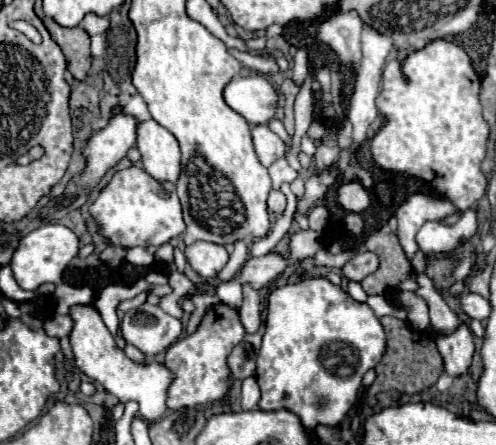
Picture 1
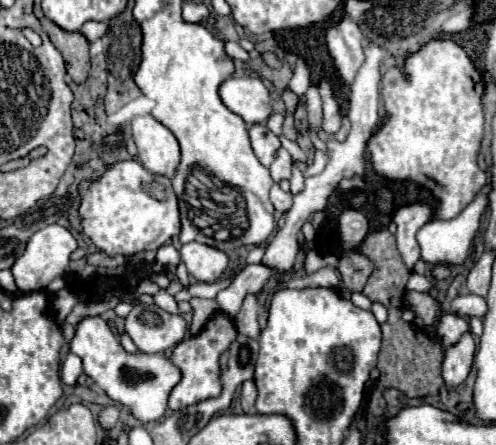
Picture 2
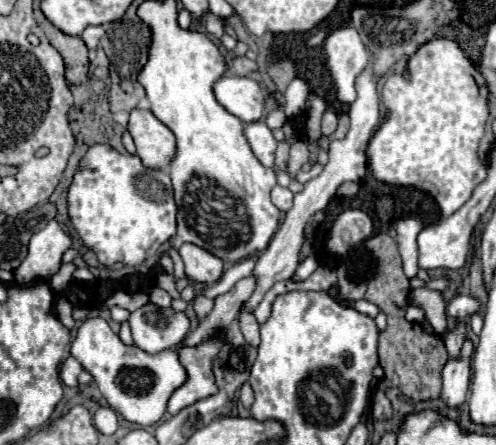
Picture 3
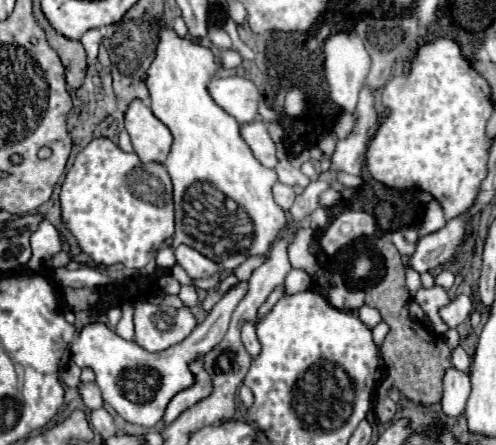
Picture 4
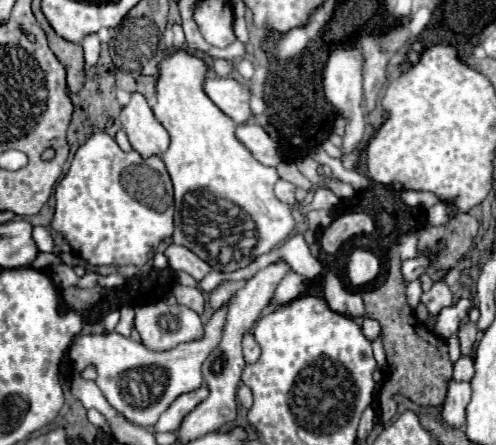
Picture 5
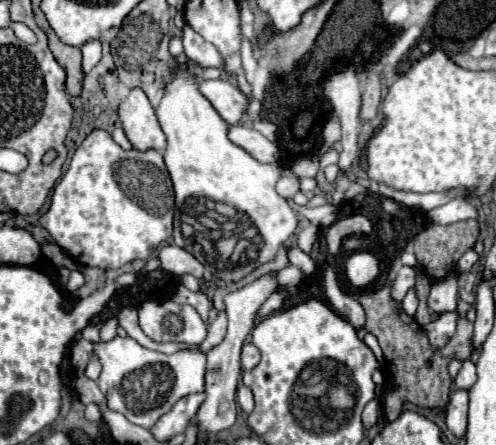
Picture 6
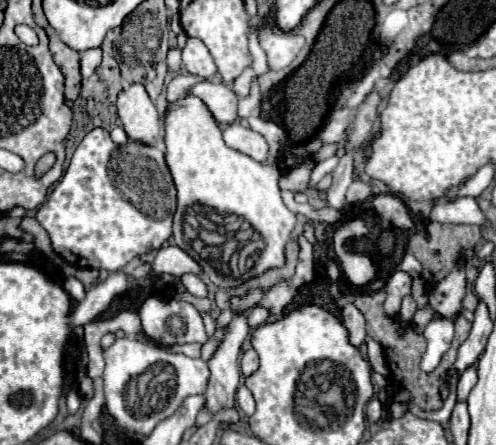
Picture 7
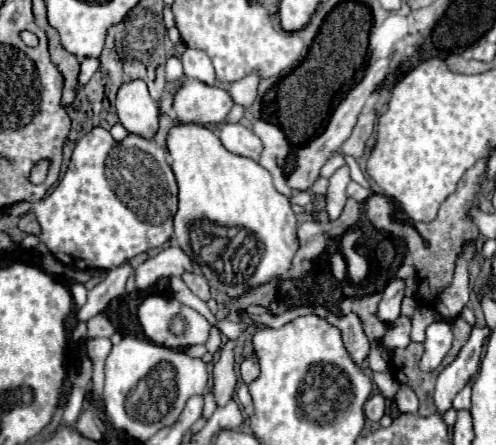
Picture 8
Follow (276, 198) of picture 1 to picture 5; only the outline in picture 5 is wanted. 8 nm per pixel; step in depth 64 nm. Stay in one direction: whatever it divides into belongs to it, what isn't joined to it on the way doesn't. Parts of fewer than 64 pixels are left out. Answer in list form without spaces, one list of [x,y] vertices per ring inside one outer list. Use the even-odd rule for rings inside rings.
[[[278,180],[276,182],[276,186],[274,186],[274,192],[276,192],[276,198],[278,200],[282,200],[284,204],[294,204],[296,202],[296,198],[294,198],[294,184],[290,184],[290,182],[286,182],[286,180]]]

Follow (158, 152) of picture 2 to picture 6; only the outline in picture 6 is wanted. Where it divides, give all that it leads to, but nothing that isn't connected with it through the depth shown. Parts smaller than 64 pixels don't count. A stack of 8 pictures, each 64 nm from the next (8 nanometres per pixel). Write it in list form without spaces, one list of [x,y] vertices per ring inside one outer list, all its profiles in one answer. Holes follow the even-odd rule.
[[[140,88],[130,90],[130,96],[120,104],[120,122],[130,144],[140,150],[164,150],[166,136],[156,120],[154,108]]]

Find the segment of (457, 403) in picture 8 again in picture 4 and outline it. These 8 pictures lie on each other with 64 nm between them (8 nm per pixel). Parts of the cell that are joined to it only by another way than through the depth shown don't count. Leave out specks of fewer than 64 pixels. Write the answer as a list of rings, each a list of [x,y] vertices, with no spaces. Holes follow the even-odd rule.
[[[456,346],[456,348],[452,350],[452,364],[454,364],[458,370],[462,370],[462,372],[470,372],[470,358],[468,358],[468,354],[464,352],[462,346]]]

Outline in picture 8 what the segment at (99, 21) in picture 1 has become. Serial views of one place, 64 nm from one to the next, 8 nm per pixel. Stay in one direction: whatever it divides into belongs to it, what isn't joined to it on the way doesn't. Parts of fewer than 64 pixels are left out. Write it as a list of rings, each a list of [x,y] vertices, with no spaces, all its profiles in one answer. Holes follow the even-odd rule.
[[[86,56],[80,60],[80,86],[84,86],[90,80],[90,76],[96,72],[98,66],[100,66],[100,60],[92,56]]]

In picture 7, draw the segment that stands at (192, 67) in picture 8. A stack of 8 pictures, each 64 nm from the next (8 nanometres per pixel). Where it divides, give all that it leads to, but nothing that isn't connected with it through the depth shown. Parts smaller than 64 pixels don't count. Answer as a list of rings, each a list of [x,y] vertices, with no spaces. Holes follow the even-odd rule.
[[[192,36],[186,38],[186,46],[182,48],[182,62],[186,70],[192,74],[198,74],[210,80],[216,76],[216,64],[202,40],[196,40]]]

